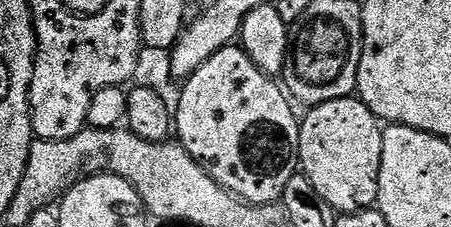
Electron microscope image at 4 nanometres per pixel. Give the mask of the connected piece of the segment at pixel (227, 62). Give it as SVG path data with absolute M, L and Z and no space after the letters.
M233 43L210 55L210 59L206 59L206 63L202 63L202 67L183 82L180 102L174 105L174 133L179 144L193 159L203 164L223 189L257 207L269 207L275 201L277 204L284 196L286 183L290 183L300 164L298 113L296 117L289 94L272 81L275 80L254 64L243 47Z

